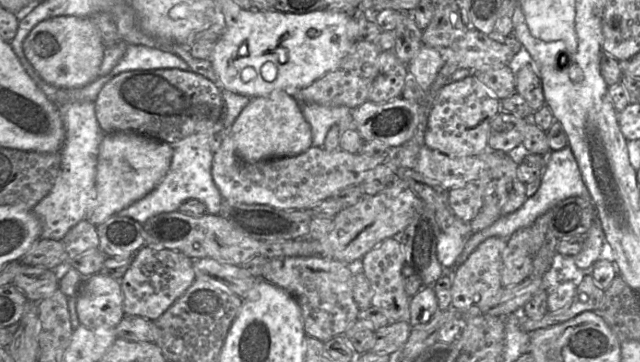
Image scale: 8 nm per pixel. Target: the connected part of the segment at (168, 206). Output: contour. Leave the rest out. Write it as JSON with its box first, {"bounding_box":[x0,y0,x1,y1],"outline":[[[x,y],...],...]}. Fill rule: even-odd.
{"bounding_box":[117,133,223,224],"outline":[[[196,133],[172,144],[171,165],[161,182],[151,192],[122,209],[117,215],[144,224],[155,215],[178,211],[181,204],[188,199],[198,199],[206,206],[207,213],[218,215],[223,198],[211,173],[214,153],[209,147],[209,137],[212,134],[214,133]]]}

